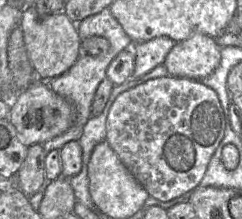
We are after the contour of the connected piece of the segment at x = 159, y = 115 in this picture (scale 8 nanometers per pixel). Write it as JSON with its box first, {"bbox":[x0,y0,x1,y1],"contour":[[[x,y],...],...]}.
{"bbox":[106,77,225,202],"contour":[[[156,77],[117,96],[106,119],[106,141],[148,194],[162,202],[188,195],[199,186],[224,137],[225,115],[216,92],[201,81]]]}

